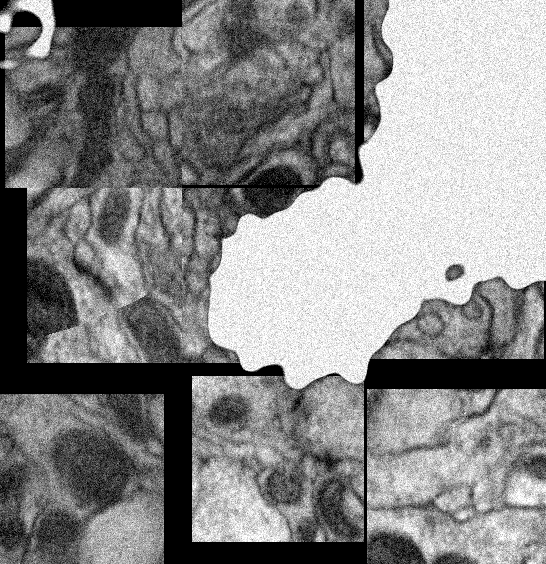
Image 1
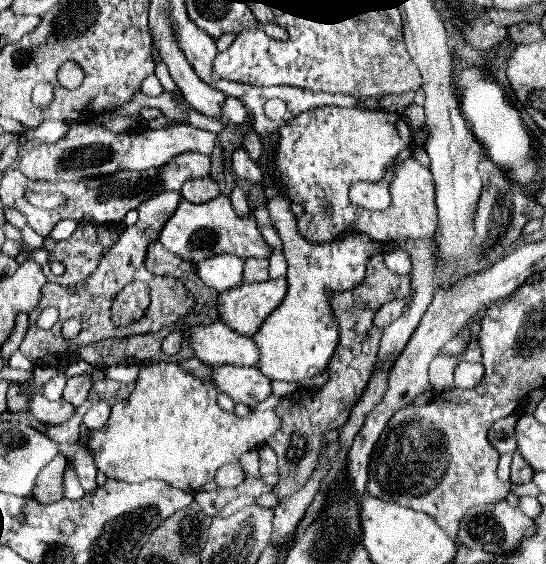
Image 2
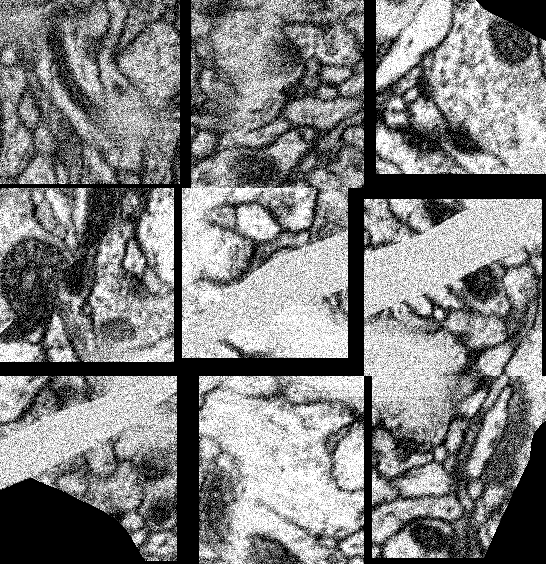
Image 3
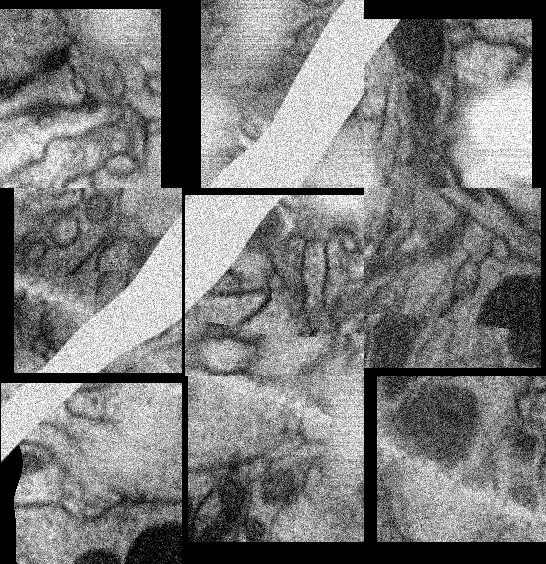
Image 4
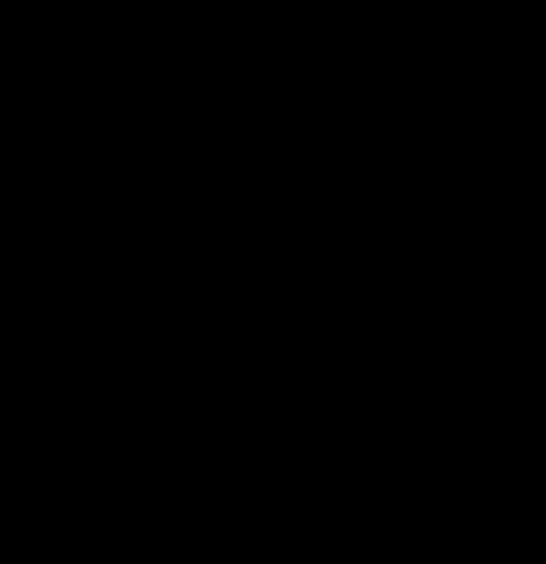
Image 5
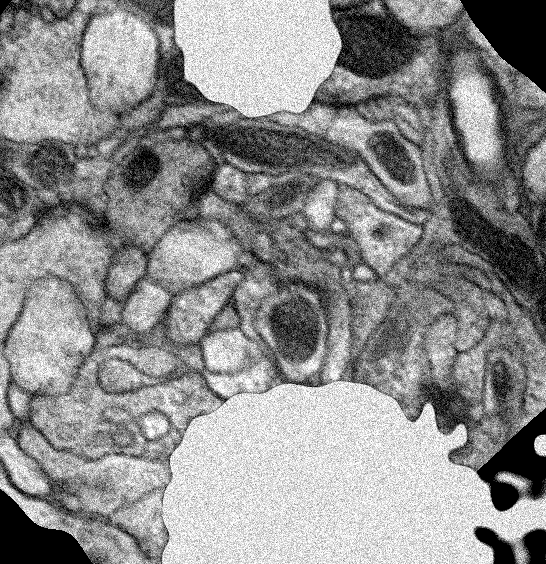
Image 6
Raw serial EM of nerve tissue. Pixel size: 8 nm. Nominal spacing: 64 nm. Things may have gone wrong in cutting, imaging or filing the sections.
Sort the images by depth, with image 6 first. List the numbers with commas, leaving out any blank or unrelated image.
6, 1, 4, 3, 2

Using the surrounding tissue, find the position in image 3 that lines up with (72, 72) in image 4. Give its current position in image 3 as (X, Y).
(404, 96)

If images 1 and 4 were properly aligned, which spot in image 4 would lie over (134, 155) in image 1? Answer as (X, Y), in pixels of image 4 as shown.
(385, 159)

